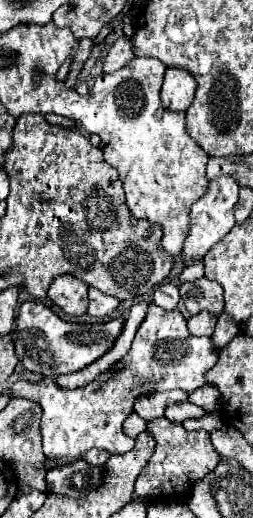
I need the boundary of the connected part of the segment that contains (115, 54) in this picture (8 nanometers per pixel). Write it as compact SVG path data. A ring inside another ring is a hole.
M121 36L121 38L111 46L111 50L109 50L107 58L105 58L103 70L105 70L105 72L115 72L115 70L127 66L133 58L135 58L135 52L133 52L131 36Z

